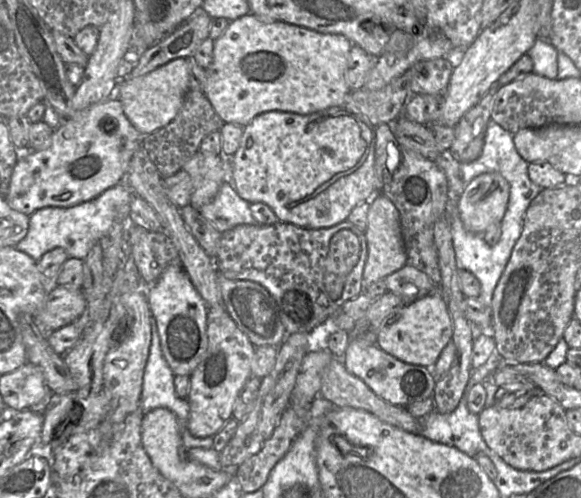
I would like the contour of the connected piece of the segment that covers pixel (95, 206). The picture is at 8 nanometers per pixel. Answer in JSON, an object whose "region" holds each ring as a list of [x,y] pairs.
{"region":[[[119,183],[96,198],[72,207],[46,207],[30,215],[27,235],[16,245],[35,261],[55,248],[63,248],[69,258],[83,260],[92,247],[108,233],[116,220],[129,221],[130,202],[134,193],[131,188]]]}

